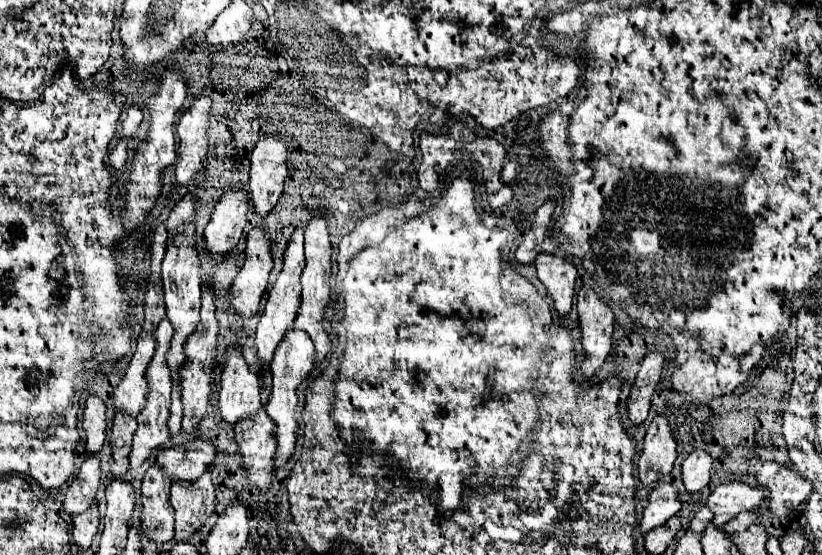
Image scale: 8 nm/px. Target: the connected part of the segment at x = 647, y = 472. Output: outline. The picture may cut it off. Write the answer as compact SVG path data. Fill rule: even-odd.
M657 414L647 426L643 452L639 456L639 478L643 484L653 484L673 470L677 458L677 438L665 418Z

